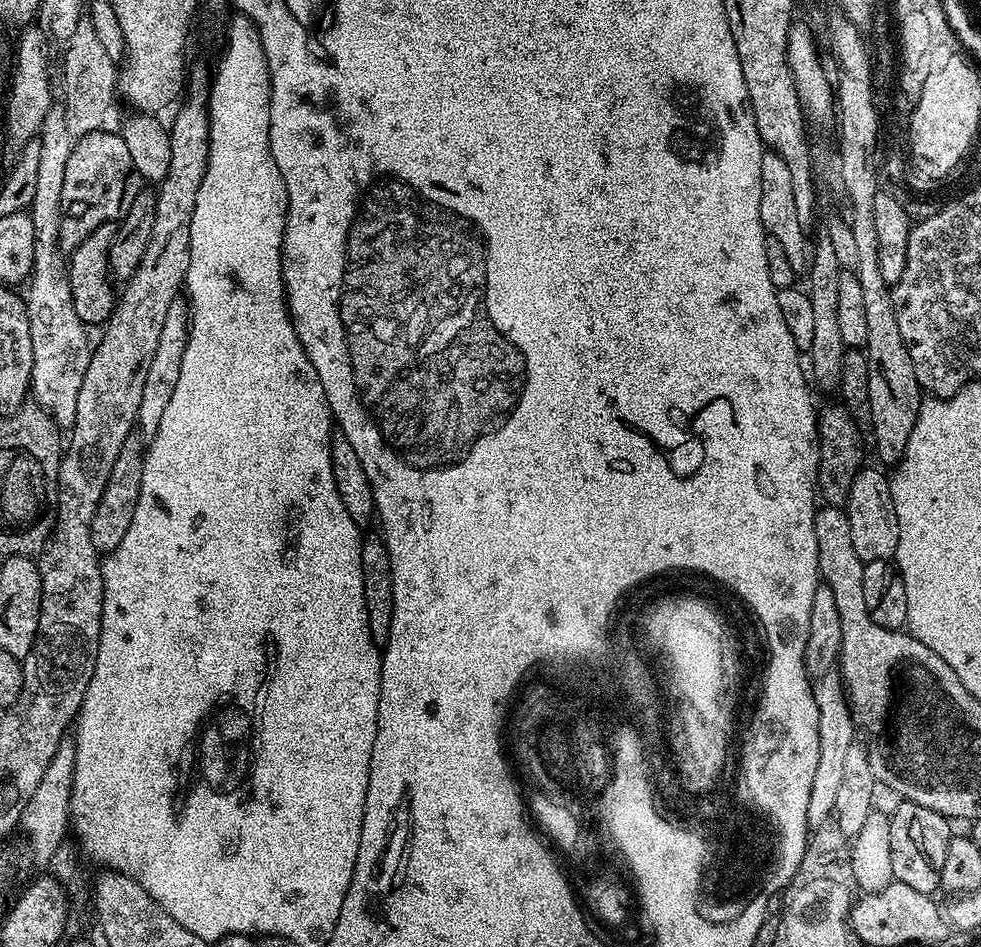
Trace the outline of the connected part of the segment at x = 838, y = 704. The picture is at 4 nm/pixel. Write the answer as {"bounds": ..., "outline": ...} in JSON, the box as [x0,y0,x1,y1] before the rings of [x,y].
{"bounds":[806,671,857,826],"outline":[[[839,671],[828,672],[813,685],[813,696],[818,710],[818,766],[814,766],[814,786],[810,786],[810,806],[806,810],[809,825],[815,826],[835,813],[838,786],[841,785],[842,764],[846,753],[854,744],[857,729],[854,727],[844,686]]]}

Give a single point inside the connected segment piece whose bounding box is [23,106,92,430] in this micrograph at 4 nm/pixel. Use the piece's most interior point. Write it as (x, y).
(61, 351)

